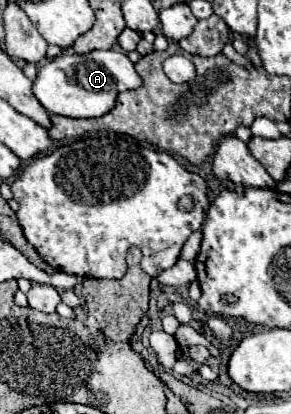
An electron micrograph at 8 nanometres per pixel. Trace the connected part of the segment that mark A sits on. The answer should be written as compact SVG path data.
M91 51L87 55L59 55L39 67L33 81L33 95L53 115L63 117L101 117L115 105L119 89L137 89L141 85L133 63L121 51Z

